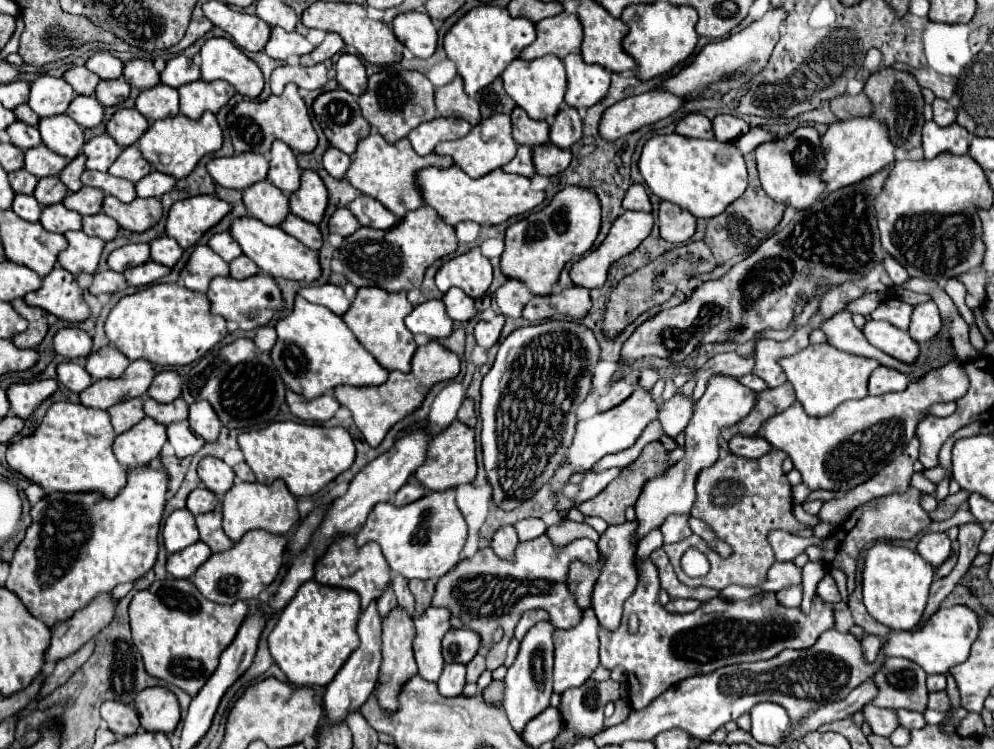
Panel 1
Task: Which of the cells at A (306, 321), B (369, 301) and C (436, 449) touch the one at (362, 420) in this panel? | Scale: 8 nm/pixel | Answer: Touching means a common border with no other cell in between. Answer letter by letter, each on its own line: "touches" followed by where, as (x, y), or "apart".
A: touches (362, 386)
B: touches (410, 364)
C: apart

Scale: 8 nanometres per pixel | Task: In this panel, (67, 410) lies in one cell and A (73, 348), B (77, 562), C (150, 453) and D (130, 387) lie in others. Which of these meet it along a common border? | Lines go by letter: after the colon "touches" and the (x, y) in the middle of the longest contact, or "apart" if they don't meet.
A: apart
B: touches (93, 490)
C: touches (115, 454)
D: touches (93, 407)

